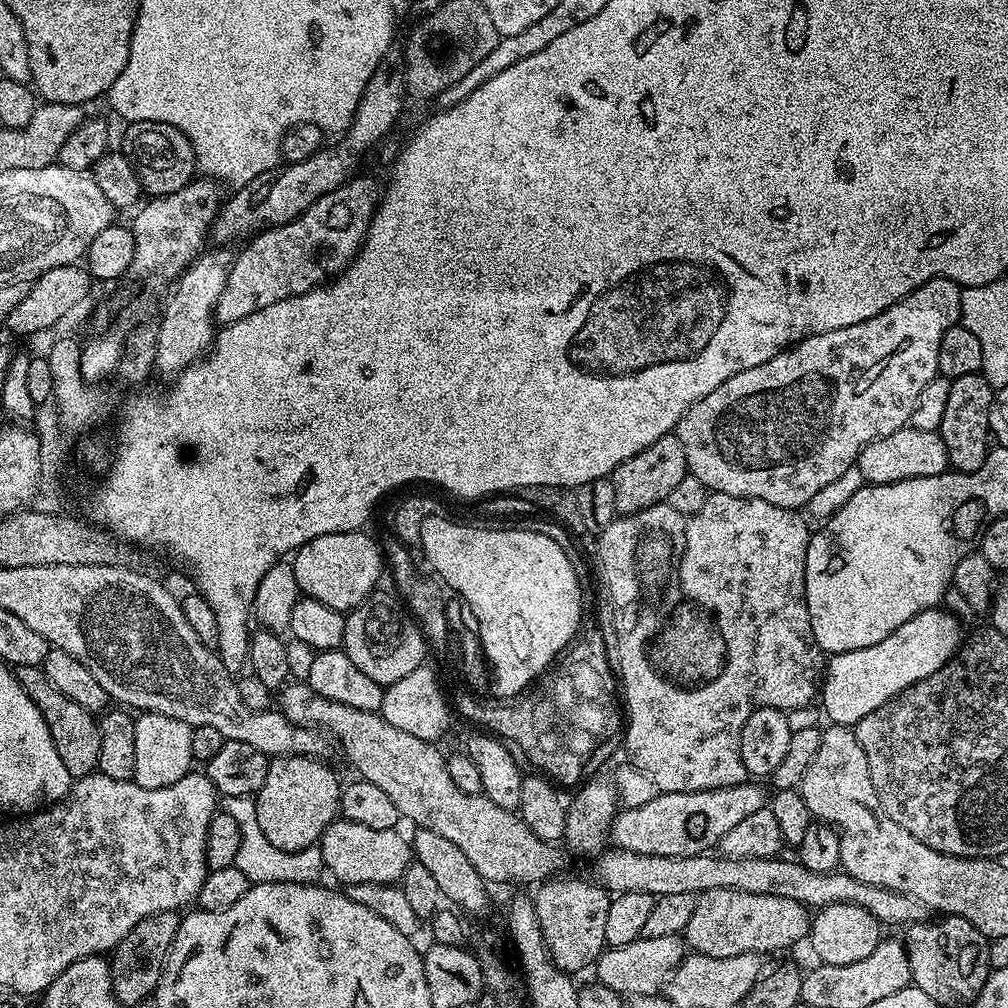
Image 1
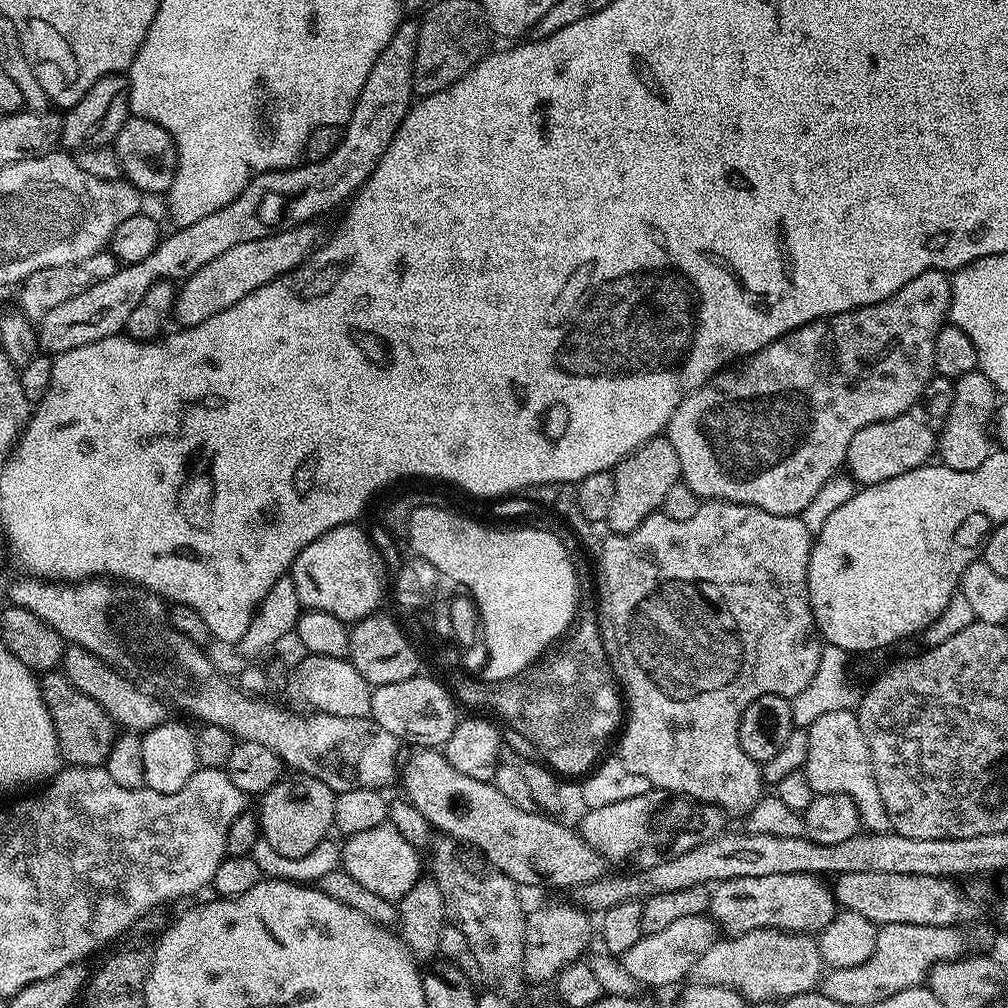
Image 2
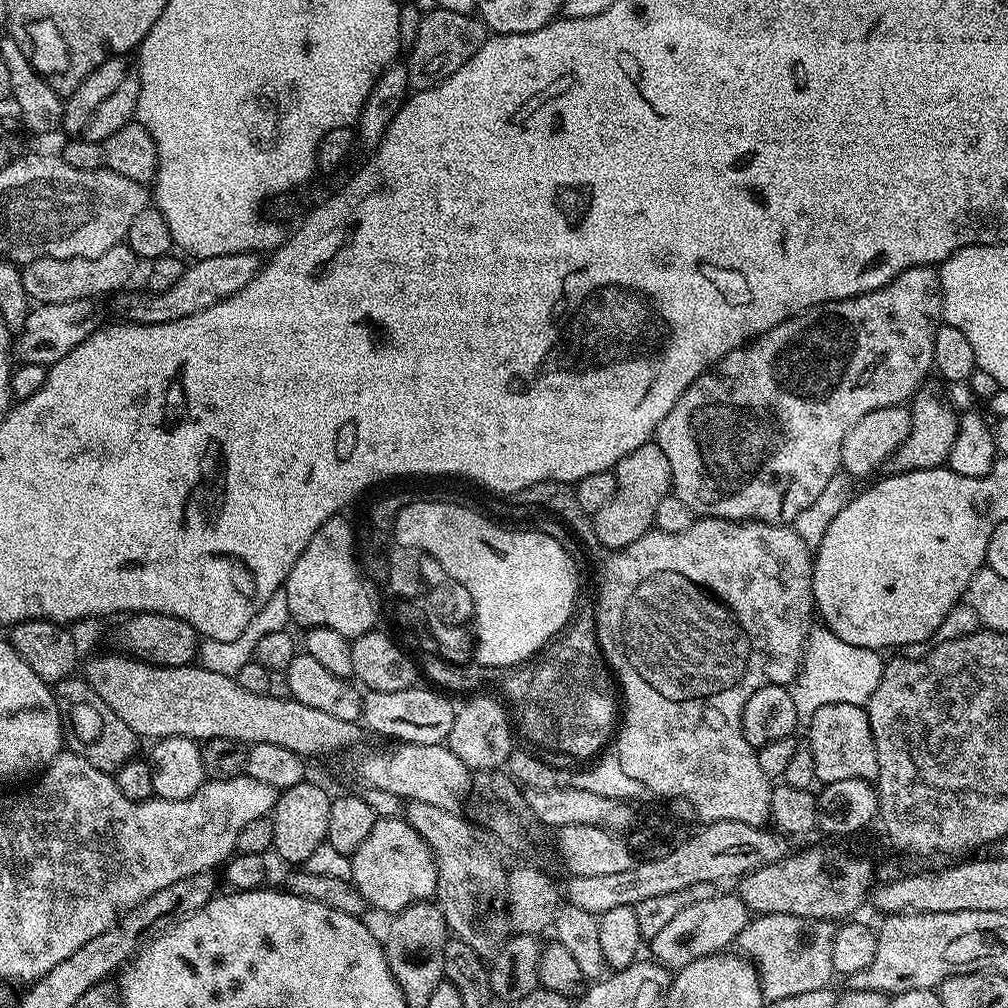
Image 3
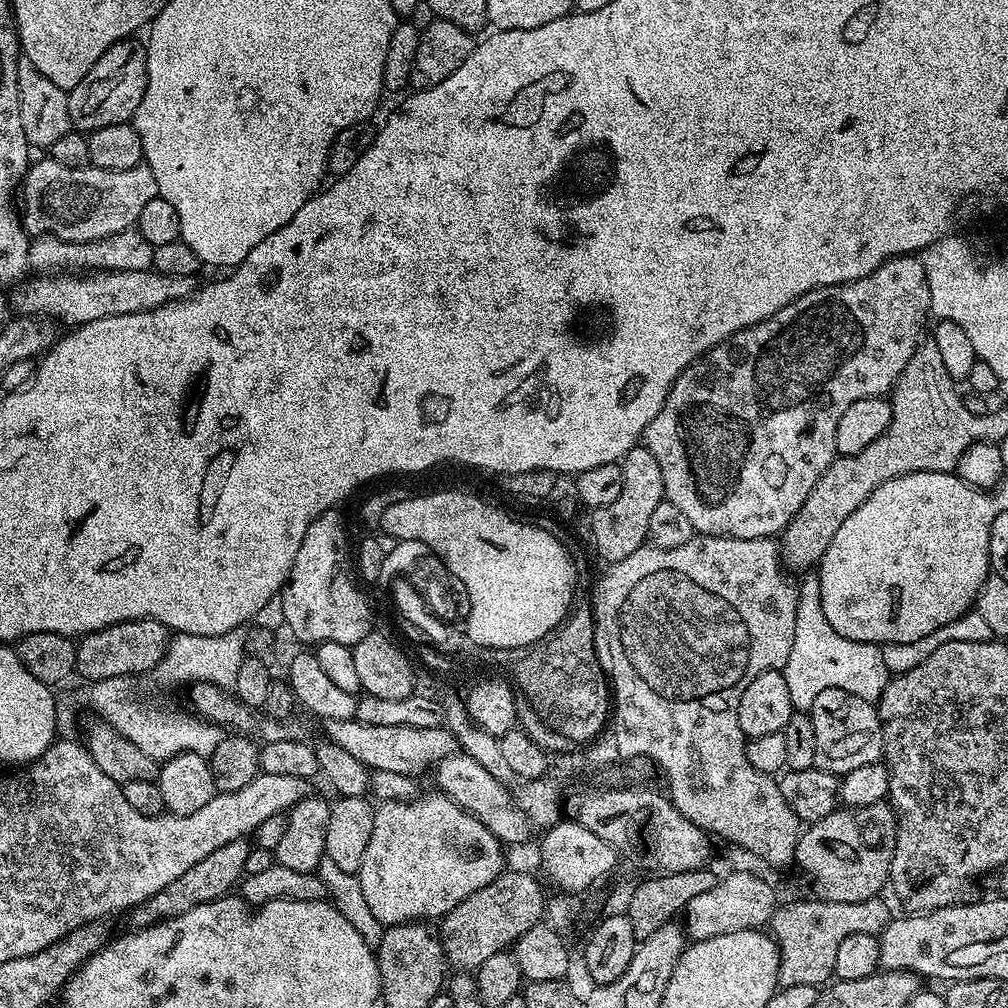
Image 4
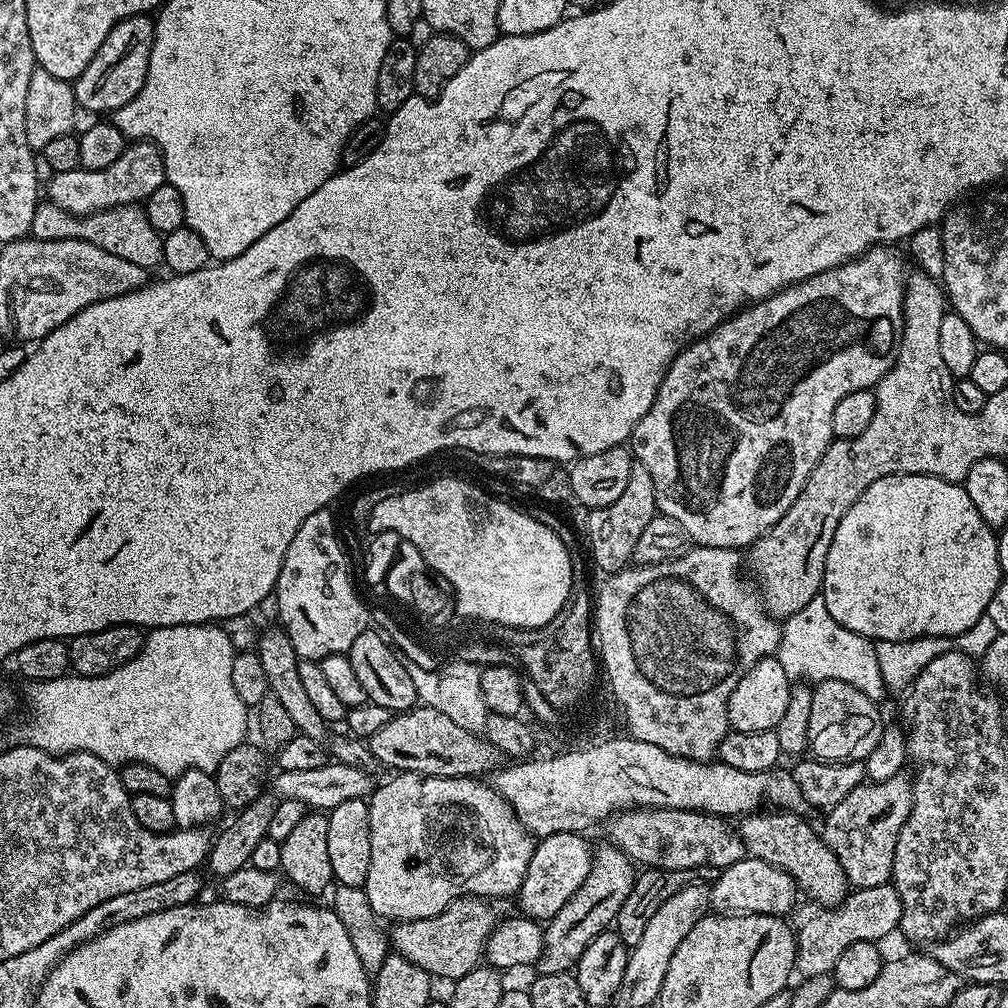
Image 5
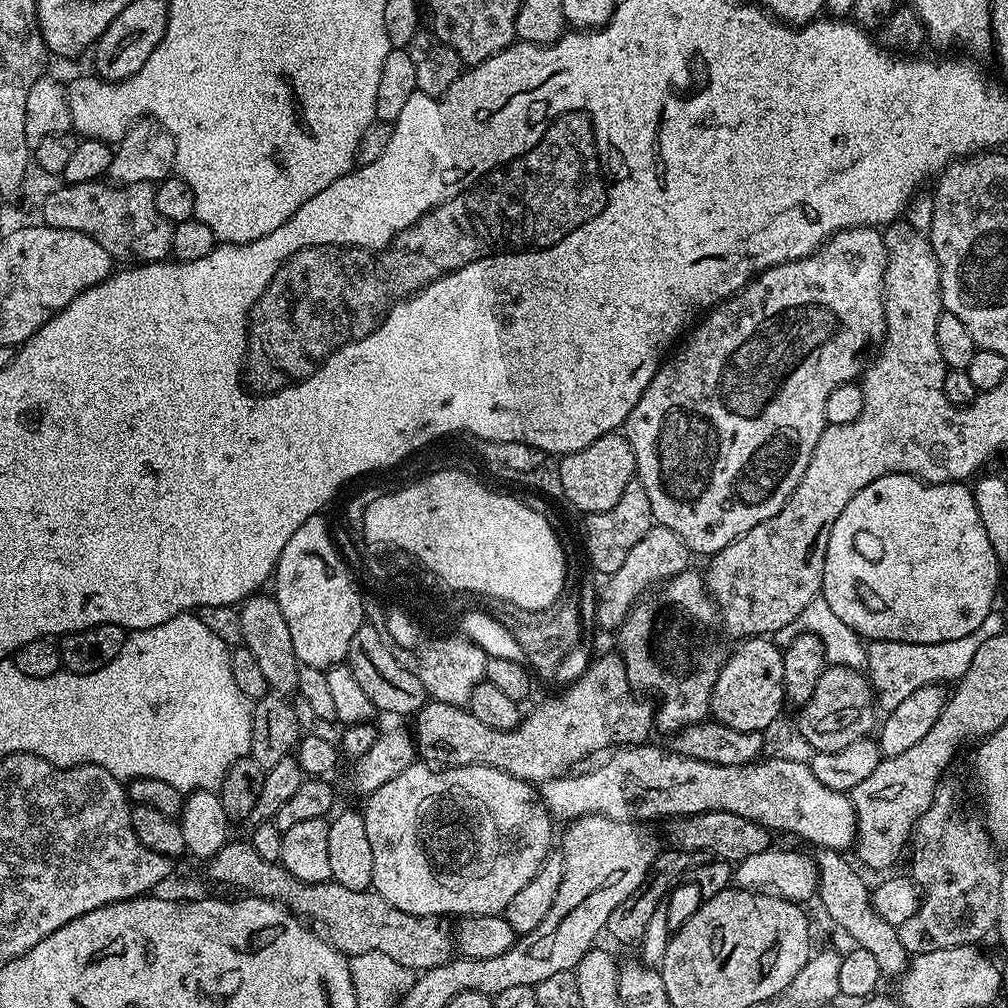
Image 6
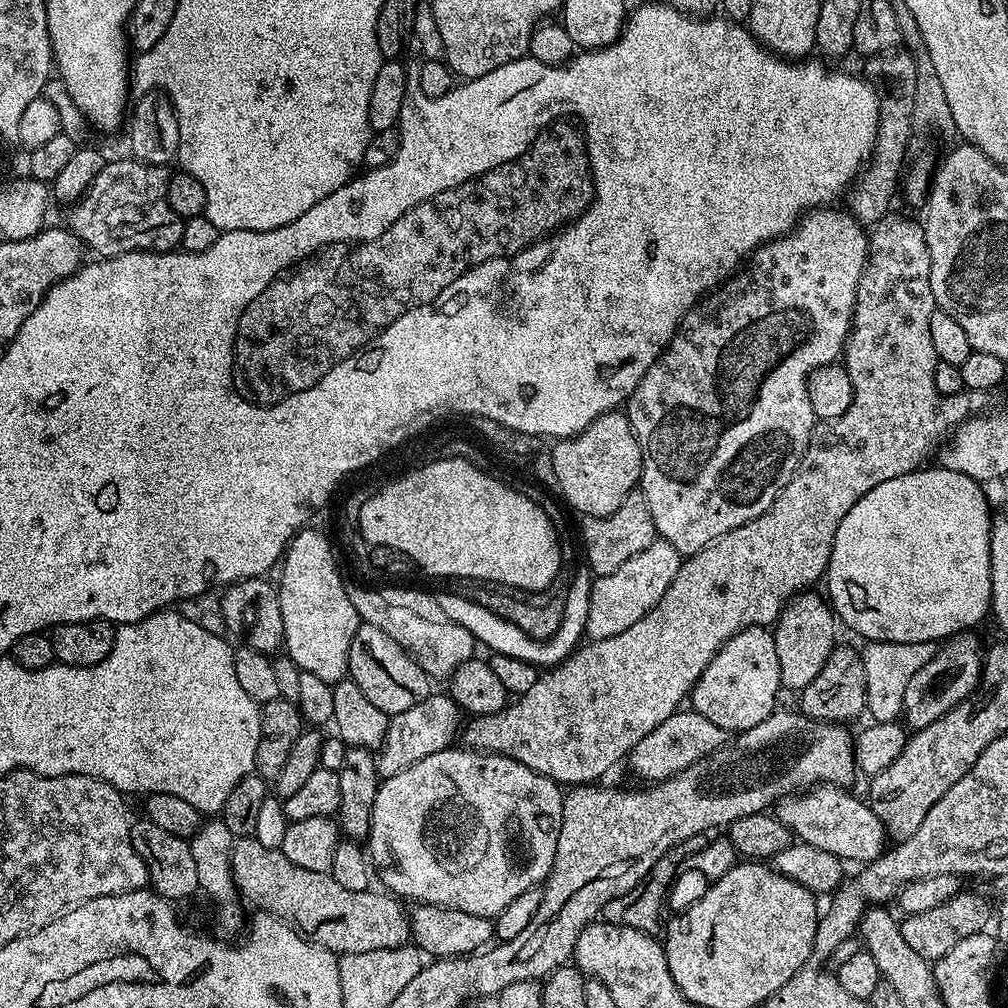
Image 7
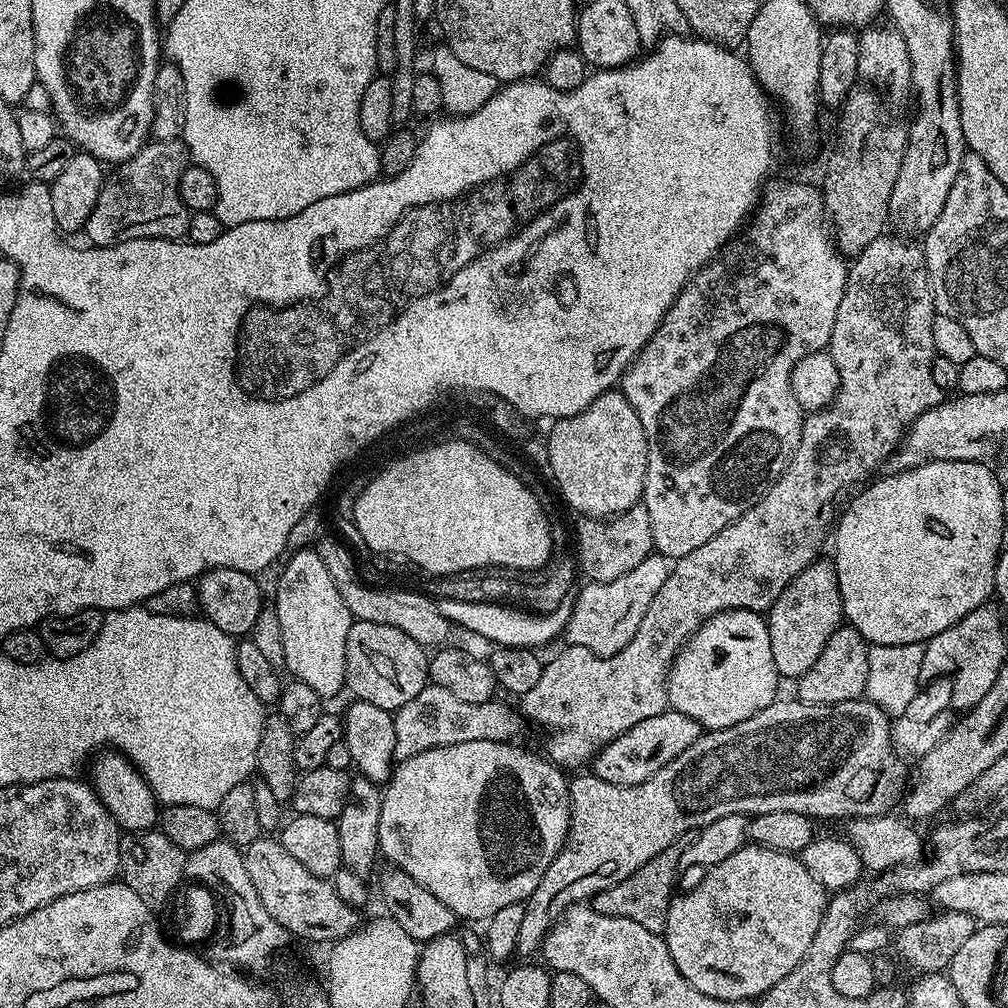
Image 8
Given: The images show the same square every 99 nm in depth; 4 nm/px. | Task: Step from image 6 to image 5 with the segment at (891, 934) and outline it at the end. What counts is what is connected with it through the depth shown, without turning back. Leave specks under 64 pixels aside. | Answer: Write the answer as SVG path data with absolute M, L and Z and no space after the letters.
M757 810L741 819L738 831L744 851L753 860L765 860L782 871L790 874L801 893L804 892L809 901L827 908L838 908L848 897L850 885L842 870L842 862L826 846L823 835L816 832L803 820L800 812L787 810Z

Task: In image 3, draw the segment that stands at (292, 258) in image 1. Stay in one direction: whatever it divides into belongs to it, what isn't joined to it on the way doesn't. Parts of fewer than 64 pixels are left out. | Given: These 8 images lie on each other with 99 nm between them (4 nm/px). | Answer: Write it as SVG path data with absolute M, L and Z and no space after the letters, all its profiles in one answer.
M254 252L218 254L214 258L193 259L192 264L189 263L185 267L182 278L178 278L178 282L174 282L174 286L170 286L170 290L162 290L161 292L141 290L141 292L132 292L129 296L121 295L119 299L121 298L120 308L124 311L123 319L137 324L161 324L162 322L174 322L178 318L190 318L190 314L198 314L243 290L260 273L262 260L259 259L261 257Z

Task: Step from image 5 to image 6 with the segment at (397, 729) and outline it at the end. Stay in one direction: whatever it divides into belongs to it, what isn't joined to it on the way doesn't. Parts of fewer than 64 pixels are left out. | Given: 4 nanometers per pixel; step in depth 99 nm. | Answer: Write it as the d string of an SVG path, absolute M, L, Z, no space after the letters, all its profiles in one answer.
M619 654L597 655L583 674L565 688L568 689L561 696L542 701L521 719L518 727L510 730L485 726L467 707L429 699L414 716L419 759L446 768L494 766L539 786L555 776L569 775L595 752L604 754L621 746L643 744L654 732L653 705L634 691Z

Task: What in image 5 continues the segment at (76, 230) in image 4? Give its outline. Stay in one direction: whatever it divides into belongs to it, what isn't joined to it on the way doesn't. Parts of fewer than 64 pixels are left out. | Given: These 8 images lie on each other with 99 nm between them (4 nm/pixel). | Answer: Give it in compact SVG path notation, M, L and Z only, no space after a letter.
M151 142L129 143L122 158L118 158L114 166L106 166L106 170L86 170L79 167L69 172L55 173L51 178L53 180L49 182L48 188L46 184L47 199L71 216L89 216L108 208L140 204L166 182L160 149Z

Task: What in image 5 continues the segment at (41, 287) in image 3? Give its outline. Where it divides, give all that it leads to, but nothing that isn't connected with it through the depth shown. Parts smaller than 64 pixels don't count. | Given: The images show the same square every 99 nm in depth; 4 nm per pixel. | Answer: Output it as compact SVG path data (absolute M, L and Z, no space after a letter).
M41 202L34 210L34 222L30 233L33 240L58 242L59 240L85 240L102 250L110 250L110 254L118 254L118 258L126 258L126 262L134 262L134 266L142 266L149 270L161 267L163 235L150 226L150 218L146 218L140 204L127 204L117 208L108 208L104 212L95 212L89 216L71 216L57 204Z

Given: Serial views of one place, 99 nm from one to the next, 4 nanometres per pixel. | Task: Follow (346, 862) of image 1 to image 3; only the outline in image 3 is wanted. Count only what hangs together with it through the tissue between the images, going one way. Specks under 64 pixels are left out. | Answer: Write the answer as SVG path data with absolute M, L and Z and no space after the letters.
M377 819L374 830L366 834L366 842L358 846L351 858L351 881L371 907L373 904L387 914L395 914L419 900L431 901L435 897L436 857L407 819Z

